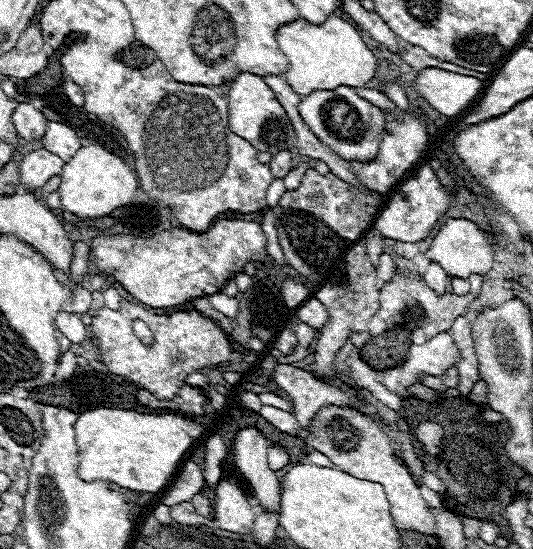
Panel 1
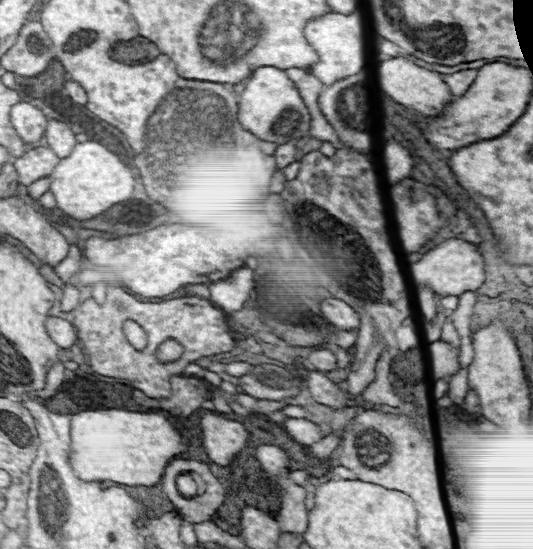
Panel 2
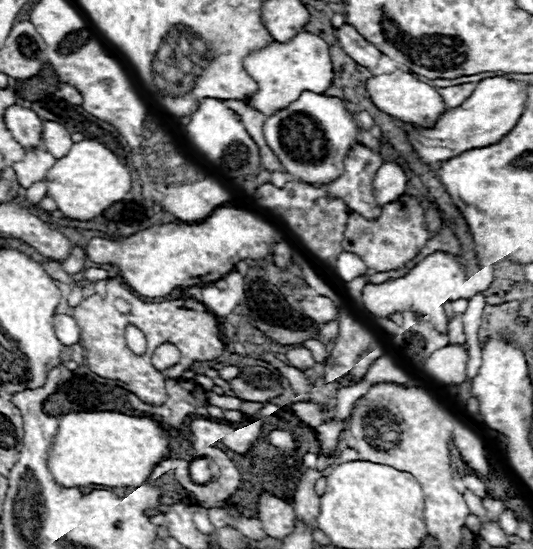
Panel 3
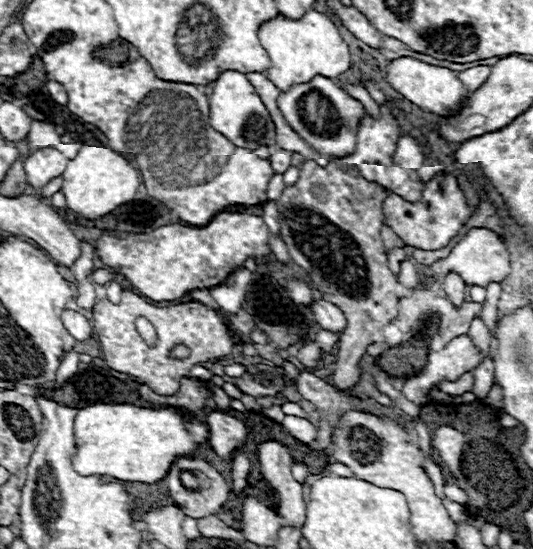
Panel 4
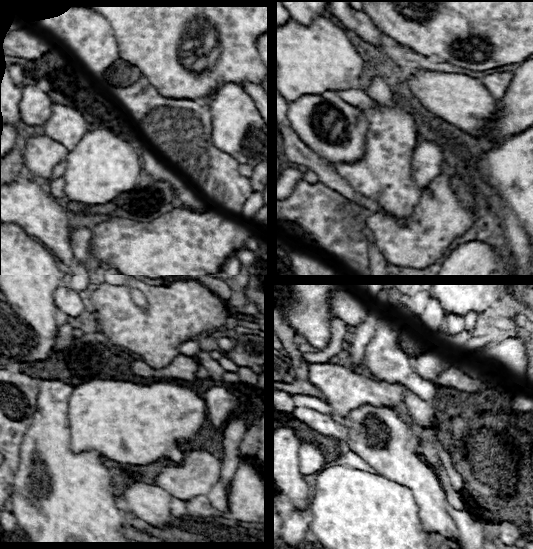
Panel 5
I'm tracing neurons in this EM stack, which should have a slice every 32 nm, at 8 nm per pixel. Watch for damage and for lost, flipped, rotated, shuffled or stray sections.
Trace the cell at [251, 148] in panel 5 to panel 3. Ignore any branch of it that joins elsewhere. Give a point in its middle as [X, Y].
[216, 142]

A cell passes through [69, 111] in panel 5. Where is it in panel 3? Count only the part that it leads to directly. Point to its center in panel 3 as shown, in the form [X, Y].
[56, 139]

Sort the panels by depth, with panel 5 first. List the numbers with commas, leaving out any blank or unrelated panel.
5, 1, 4, 2, 3

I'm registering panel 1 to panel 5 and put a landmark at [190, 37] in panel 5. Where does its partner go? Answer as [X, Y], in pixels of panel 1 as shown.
[202, 23]

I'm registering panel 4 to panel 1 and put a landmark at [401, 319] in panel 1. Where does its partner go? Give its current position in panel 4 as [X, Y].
[419, 324]

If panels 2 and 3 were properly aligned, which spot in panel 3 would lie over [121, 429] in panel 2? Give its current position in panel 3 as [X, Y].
[111, 428]

